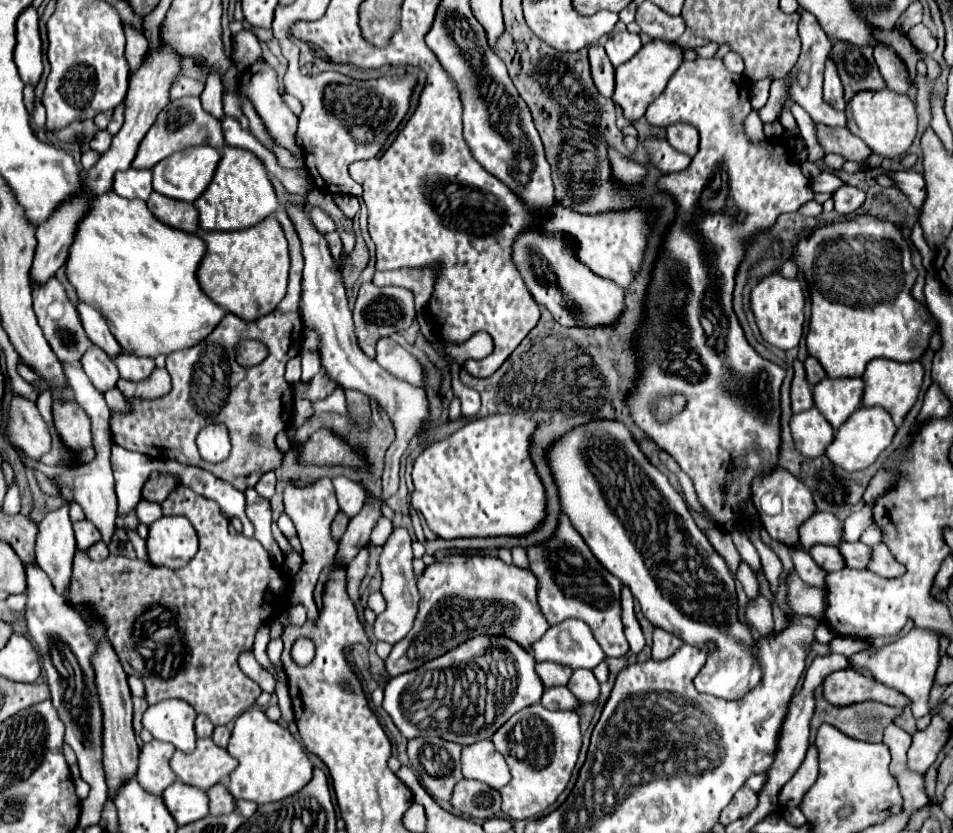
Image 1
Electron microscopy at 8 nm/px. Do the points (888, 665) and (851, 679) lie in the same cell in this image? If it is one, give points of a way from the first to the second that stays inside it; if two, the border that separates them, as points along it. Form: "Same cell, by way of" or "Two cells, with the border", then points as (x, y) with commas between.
Two cells, with the border (872, 677), (878, 682), (905, 694), (911, 700), (910, 706)

